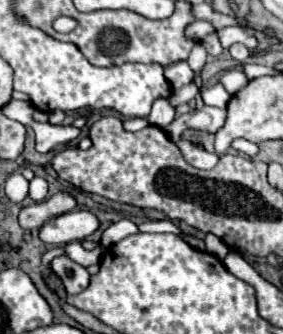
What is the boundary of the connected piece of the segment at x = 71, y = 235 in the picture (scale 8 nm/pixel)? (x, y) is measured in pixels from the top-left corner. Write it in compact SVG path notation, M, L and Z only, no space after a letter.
M73 210L47 220L39 228L39 240L55 246L65 246L67 242L81 242L89 238L99 228L99 220L89 210Z

